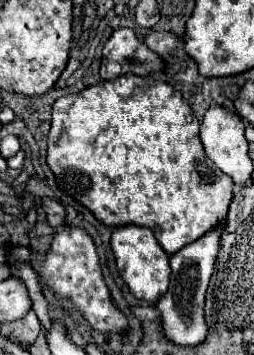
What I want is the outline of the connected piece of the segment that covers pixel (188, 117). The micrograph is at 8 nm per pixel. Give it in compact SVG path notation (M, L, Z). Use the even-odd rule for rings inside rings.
M138 75L100 81L80 93L60 97L52 105L46 161L58 187L90 209L98 221L108 227L148 227L168 255L216 229L228 215L234 191L234 181L206 155L200 141L200 121L178 89L162 79Z

